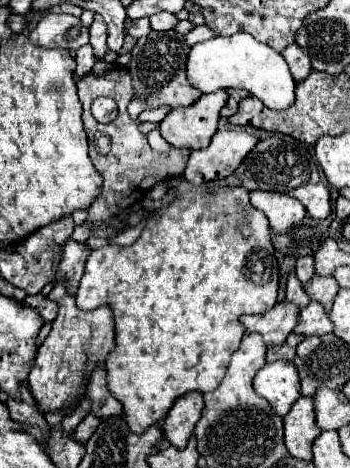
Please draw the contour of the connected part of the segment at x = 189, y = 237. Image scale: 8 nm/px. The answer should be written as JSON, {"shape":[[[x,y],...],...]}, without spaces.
{"shape":[[[182,180],[178,184],[178,198],[170,206],[164,206],[164,208],[154,212],[152,220],[148,220],[140,238],[132,246],[102,246],[102,248],[90,252],[86,272],[84,272],[80,286],[78,286],[78,292],[76,292],[76,306],[80,310],[96,310],[100,306],[108,306],[112,310],[114,326],[116,326],[116,348],[110,354],[108,366],[106,366],[108,390],[116,400],[122,402],[124,420],[134,434],[144,434],[150,426],[164,420],[168,410],[176,402],[176,398],[182,398],[182,394],[184,396],[188,392],[202,392],[204,394],[204,392],[214,390],[226,374],[226,368],[230,364],[230,356],[238,350],[238,346],[242,342],[244,328],[242,328],[238,318],[242,314],[260,314],[260,312],[264,312],[264,310],[268,310],[276,304],[278,262],[276,262],[274,248],[272,248],[272,242],[270,242],[270,226],[268,226],[266,216],[260,210],[250,208],[250,206],[252,204],[248,200],[248,190],[244,190],[240,186],[220,188],[216,192],[206,192],[206,186],[194,186],[188,180]]]}

